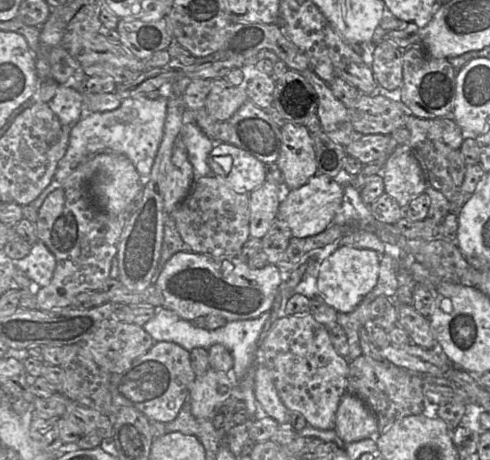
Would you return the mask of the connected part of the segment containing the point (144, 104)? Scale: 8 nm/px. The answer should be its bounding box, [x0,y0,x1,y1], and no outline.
[31,95,168,210]

